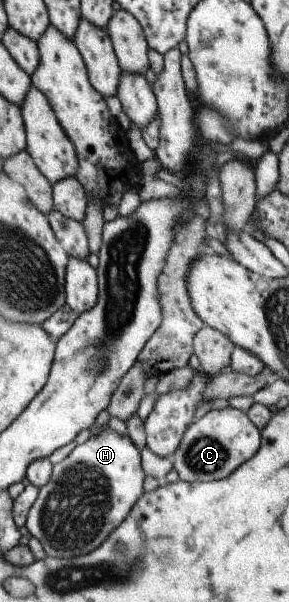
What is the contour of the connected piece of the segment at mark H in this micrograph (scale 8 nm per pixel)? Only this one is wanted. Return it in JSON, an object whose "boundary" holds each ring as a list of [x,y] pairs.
{"boundary":[[[103,426],[97,434],[90,435],[82,444],[78,443],[65,458],[54,464],[50,480],[38,488],[37,498],[29,507],[24,526],[30,536],[39,540],[47,557],[69,558],[87,554],[99,546],[107,534],[119,526],[119,522],[123,522],[144,493],[145,476],[140,463],[140,450],[131,443],[127,434],[117,434],[108,426]]]}

